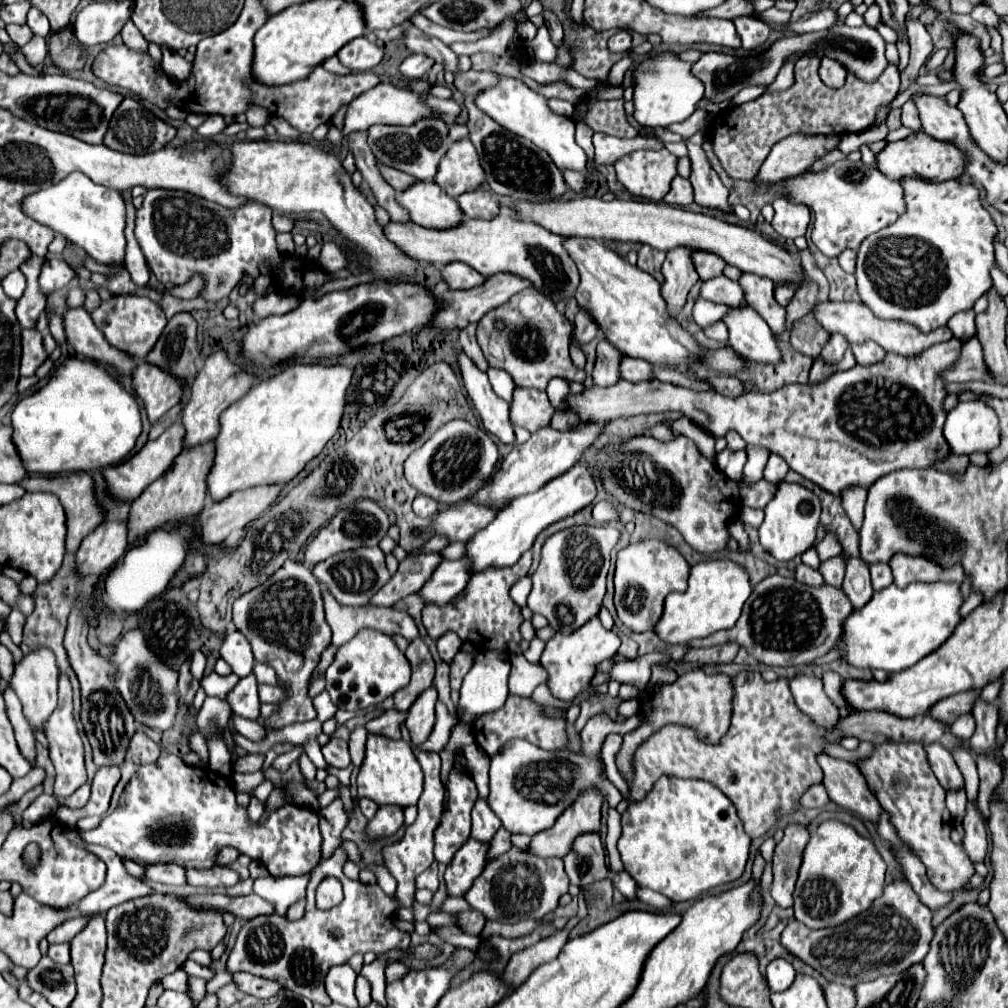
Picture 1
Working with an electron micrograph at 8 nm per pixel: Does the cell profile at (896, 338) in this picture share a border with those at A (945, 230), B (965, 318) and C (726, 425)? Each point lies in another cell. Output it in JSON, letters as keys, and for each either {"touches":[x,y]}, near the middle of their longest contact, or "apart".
{"A":{"touches":[901,319]},"B":{"touches":[950,330]},"C":{"touches":[921,352]}}

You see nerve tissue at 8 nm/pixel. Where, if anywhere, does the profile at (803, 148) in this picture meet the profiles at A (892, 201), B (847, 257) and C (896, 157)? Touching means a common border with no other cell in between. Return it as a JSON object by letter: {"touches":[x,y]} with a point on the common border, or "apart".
{"A":{"touches":[782,179]},"B":"apart","C":"apart"}

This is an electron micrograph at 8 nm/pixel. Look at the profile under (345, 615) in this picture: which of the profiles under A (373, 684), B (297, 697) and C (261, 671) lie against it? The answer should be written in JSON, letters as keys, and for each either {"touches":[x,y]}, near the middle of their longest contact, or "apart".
{"A":{"touches":[370,628]},"B":{"touches":[324,615]},"C":"apart"}

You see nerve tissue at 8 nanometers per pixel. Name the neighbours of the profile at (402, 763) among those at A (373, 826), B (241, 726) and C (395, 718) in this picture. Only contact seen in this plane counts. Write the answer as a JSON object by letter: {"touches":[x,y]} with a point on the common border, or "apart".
{"A":{"touches":[391,805]},"B":"apart","C":{"touches":[384,736]}}

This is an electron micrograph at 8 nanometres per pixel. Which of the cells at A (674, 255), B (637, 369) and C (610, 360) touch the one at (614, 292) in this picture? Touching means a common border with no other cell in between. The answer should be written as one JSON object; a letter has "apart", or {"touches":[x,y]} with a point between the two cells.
{"A":{"touches":[665,303]},"B":{"touches":[638,357]},"C":{"touches":[612,345]}}

